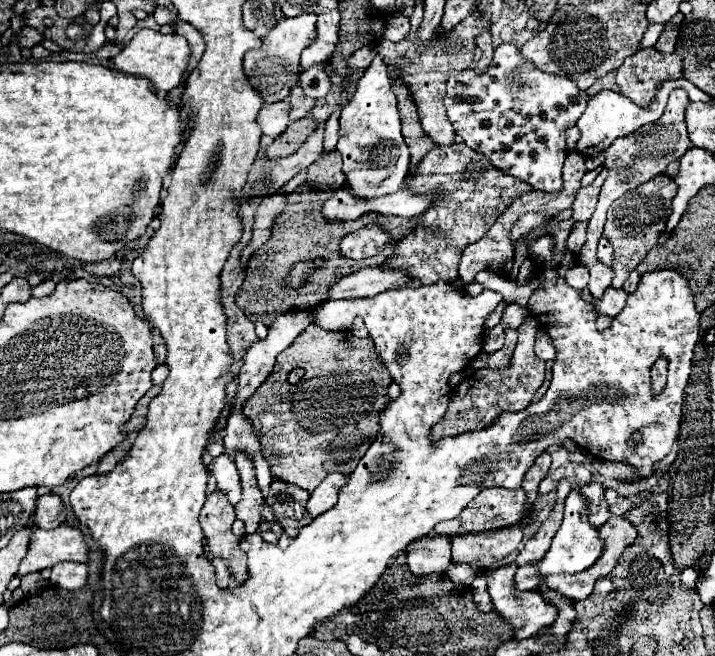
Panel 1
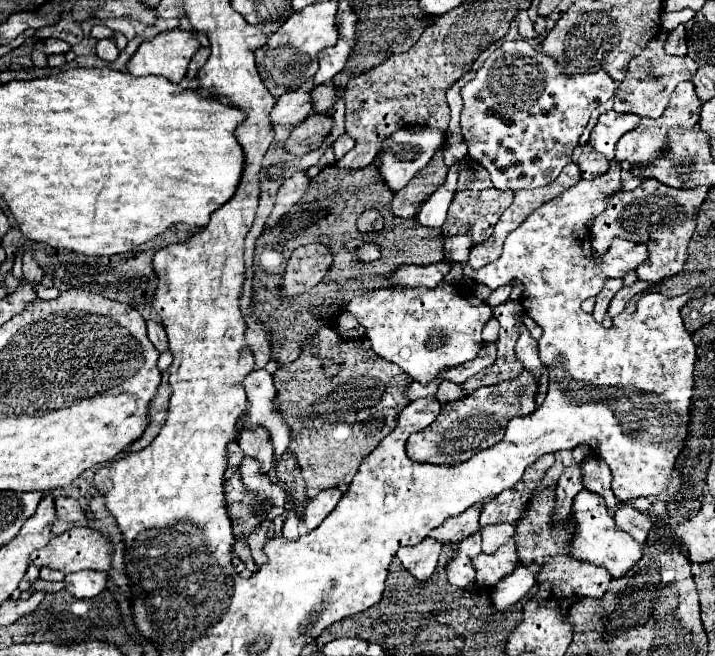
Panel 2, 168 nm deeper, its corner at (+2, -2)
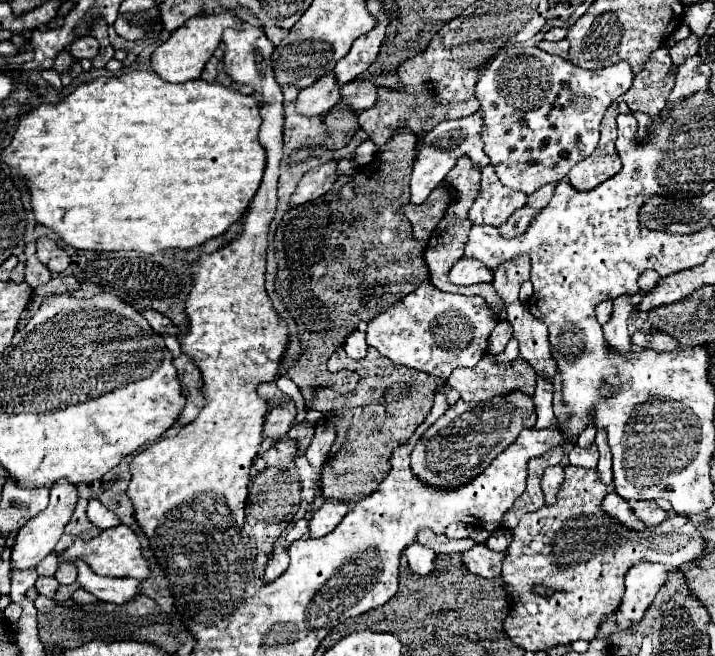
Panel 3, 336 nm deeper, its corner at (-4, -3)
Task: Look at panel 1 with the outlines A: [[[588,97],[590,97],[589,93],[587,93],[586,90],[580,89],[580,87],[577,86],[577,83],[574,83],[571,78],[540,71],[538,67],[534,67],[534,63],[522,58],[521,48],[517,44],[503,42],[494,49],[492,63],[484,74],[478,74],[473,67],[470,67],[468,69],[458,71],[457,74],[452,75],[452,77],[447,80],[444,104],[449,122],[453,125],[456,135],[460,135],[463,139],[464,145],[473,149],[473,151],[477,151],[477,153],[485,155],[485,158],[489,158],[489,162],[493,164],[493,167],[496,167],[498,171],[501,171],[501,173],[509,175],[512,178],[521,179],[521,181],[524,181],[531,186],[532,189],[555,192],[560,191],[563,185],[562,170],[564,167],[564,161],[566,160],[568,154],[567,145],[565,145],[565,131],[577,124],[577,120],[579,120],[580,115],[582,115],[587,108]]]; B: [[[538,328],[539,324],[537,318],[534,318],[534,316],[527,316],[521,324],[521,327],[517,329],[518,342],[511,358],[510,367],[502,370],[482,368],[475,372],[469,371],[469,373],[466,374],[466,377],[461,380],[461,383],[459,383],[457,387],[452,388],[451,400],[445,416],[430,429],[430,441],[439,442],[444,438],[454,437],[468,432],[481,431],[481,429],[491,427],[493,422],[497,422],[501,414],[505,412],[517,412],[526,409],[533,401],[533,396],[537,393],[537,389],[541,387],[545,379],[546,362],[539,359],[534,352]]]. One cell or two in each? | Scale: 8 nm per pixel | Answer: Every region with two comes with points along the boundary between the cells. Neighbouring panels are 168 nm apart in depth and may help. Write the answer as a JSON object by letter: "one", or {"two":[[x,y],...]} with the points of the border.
{"A":"one","B":"one"}

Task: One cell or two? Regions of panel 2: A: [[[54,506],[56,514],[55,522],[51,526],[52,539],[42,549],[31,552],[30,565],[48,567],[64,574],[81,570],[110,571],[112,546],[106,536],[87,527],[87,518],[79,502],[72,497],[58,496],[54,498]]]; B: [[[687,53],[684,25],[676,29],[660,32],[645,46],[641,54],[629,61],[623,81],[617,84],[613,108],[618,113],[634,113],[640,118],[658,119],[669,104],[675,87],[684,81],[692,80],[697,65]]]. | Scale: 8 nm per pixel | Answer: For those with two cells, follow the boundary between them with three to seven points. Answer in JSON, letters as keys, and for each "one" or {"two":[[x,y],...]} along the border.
{"A":{"two":[[86,526],[72,526],[52,536]]},"B":{"two":[[668,33],[665,37],[663,48],[669,54],[685,54]]}}

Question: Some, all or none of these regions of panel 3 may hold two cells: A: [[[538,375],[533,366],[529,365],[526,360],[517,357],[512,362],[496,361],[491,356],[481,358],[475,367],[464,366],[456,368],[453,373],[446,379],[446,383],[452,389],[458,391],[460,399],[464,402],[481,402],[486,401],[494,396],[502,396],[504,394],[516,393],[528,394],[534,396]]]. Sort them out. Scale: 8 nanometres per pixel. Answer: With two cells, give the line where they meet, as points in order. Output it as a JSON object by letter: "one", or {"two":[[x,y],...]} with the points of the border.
{"A":"one"}

